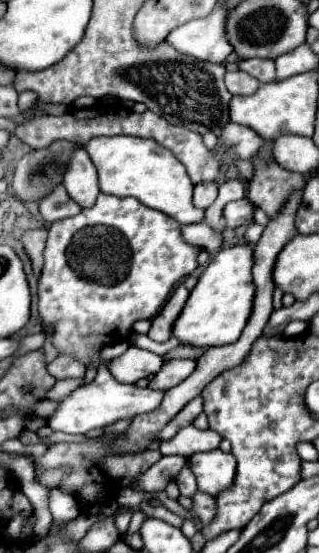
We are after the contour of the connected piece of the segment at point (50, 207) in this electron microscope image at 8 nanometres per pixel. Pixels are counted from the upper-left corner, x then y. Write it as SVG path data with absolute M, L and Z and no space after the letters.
M56 185L56 189L40 201L40 213L42 213L46 223L54 223L58 219L74 217L80 211L82 211L82 207L76 205L76 201L72 201L72 197L64 189L64 185Z

